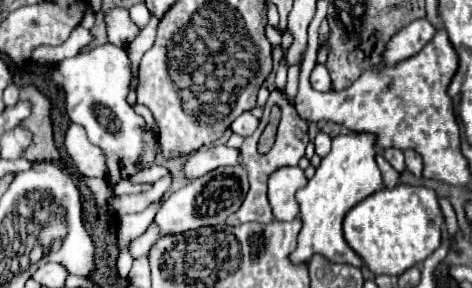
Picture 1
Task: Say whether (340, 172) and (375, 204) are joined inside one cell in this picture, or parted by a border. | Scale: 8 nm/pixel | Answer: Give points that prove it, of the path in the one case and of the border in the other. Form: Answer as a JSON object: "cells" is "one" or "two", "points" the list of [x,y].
{"cells":"two","points":[[365,264],[363,259],[344,239],[344,217],[354,205],[373,195],[376,191],[385,188]]}

